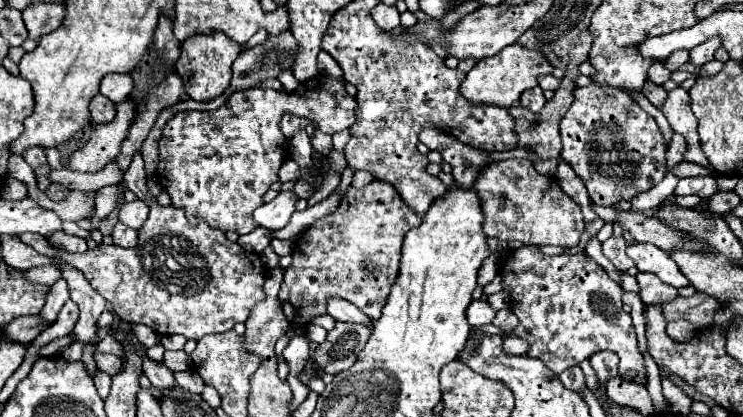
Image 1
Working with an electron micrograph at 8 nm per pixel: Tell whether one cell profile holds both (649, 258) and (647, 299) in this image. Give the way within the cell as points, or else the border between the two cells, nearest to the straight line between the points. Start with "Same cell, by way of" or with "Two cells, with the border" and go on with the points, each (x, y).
Two cells, with the border (639, 272), (653, 273), (654, 275), (658, 276), (658, 279), (662, 281), (662, 283), (666, 283), (666, 285), (672, 285), (672, 287), (678, 288)

